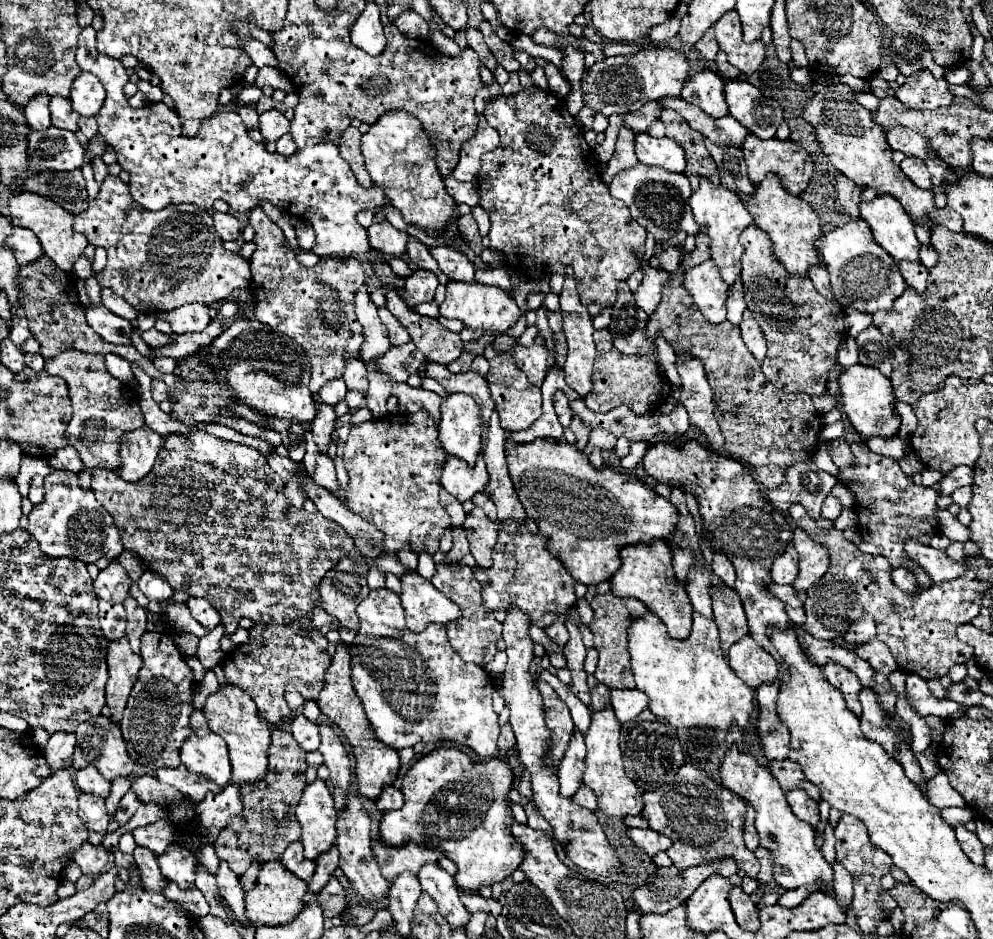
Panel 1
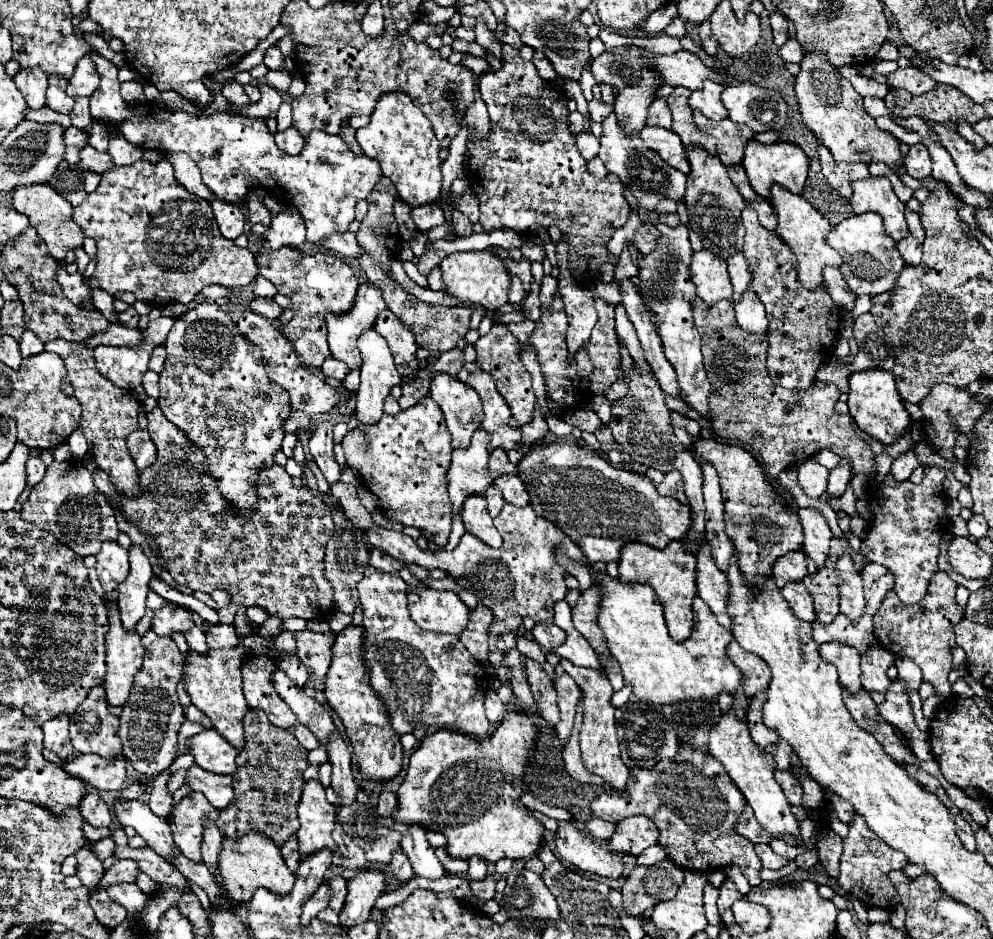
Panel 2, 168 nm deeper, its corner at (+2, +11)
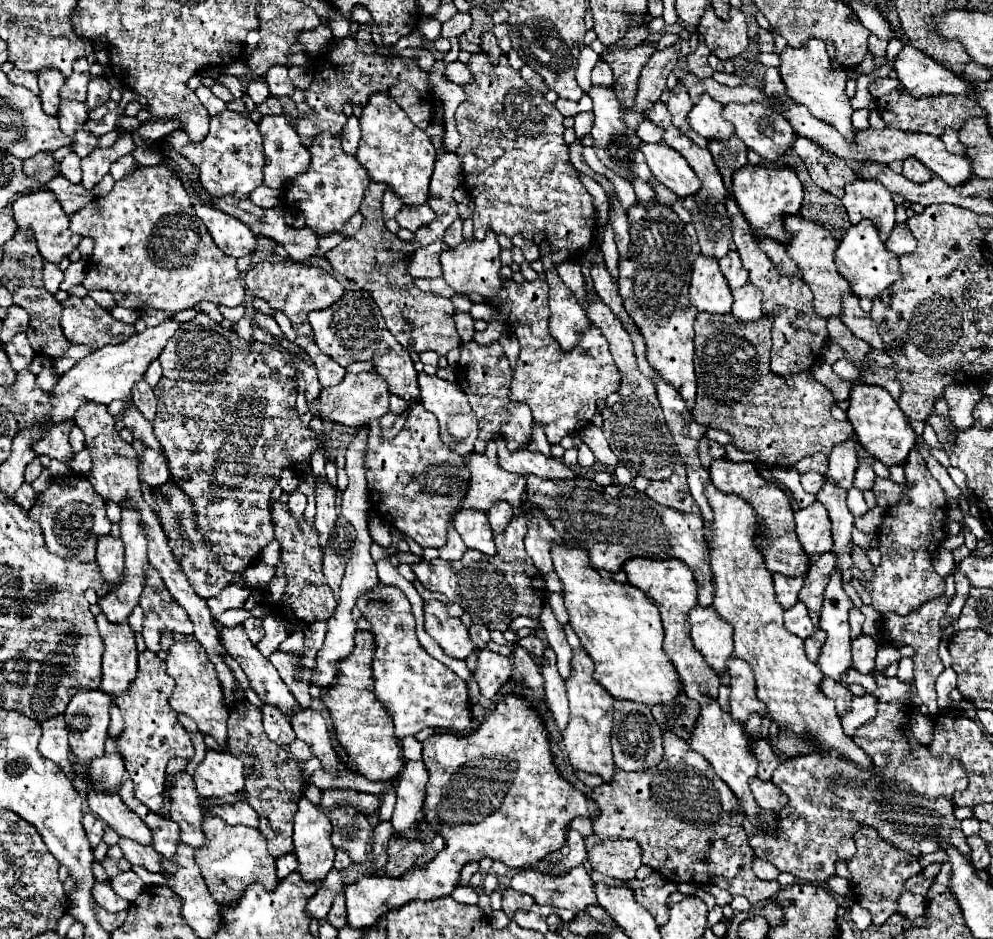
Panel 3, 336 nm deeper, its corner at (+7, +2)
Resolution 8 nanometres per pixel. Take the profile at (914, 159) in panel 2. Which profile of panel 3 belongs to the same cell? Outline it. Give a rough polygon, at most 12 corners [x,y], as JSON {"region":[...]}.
{"region":[[916,158],[904,160],[904,174],[918,184],[932,178],[924,164]]}

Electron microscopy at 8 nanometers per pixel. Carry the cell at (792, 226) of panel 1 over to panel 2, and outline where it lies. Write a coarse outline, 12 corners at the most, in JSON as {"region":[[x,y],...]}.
{"region":[[773,185],[779,237],[797,257],[805,289],[823,289],[823,267],[841,257],[833,225],[801,195]]}

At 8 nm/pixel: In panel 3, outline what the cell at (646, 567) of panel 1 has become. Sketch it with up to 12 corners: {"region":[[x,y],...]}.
{"region":[[630,558],[628,584],[656,602],[664,652],[684,684],[720,686],[694,650],[692,570],[676,558]]}

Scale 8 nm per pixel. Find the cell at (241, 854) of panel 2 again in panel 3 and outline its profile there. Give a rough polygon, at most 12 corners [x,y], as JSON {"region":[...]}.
{"region":[[206,814],[196,862],[218,904],[248,884],[274,890],[276,862],[258,828]]}

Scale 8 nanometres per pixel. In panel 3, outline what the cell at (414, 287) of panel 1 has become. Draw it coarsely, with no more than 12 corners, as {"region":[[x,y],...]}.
{"region":[[444,242],[418,248],[410,262],[412,278],[442,276]]}

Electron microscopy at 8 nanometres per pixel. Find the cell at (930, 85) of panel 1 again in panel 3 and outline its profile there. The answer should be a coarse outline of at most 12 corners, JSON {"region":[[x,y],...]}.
{"region":[[876,78],[870,94],[880,98],[902,84],[894,78]]}

